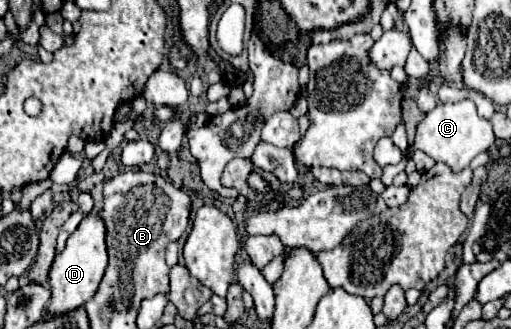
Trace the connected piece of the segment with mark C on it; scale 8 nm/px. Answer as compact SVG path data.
M463 100L455 104L437 104L431 112L427 112L427 116L417 126L413 149L423 150L435 162L447 164L453 172L461 172L463 168L469 166L469 162L477 154L489 150L493 142L495 142L495 134L491 122L477 116L477 108L471 100Z

